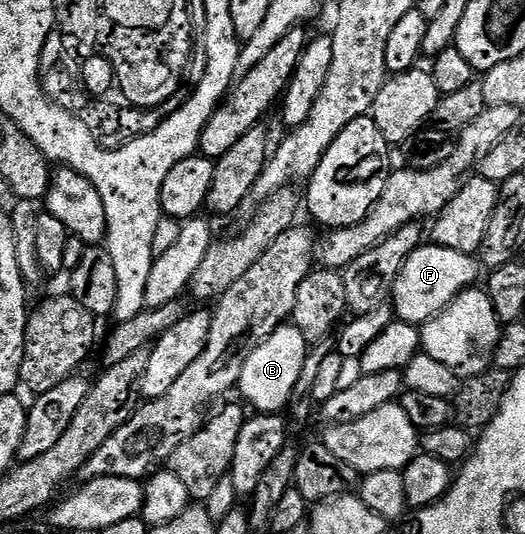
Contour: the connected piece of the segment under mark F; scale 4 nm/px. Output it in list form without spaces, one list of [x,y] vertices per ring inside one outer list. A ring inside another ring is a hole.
[[[435,242],[416,248],[414,254],[406,258],[392,287],[390,303],[395,319],[422,326],[430,318],[434,318],[456,295],[477,283],[476,275],[479,274],[481,265],[478,260],[476,265],[476,260],[475,255],[450,250]]]

